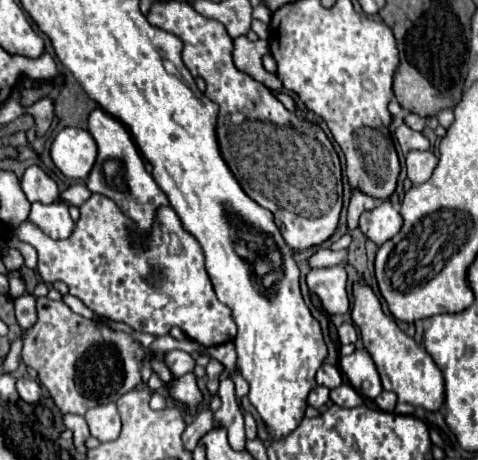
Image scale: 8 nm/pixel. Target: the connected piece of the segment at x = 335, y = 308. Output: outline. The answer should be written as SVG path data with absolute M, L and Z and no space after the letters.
M338 264L332 268L320 268L320 270L310 270L306 276L308 288L318 294L324 310L328 314L344 314L350 308L350 298L346 290L348 274L346 266Z

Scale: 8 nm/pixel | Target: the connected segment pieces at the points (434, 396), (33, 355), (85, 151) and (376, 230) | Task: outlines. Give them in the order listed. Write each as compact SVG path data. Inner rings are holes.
M364 282L354 284L352 320L360 330L364 348L376 360L376 368L380 372L384 390L392 390L398 396L398 402L406 402L416 408L424 408L428 412L438 412L444 404L444 376L440 368L434 364L432 356L414 342L414 338L406 336L396 326L394 318L382 312L376 294Z
M38 298L38 322L34 324L32 332L26 334L22 360L26 366L32 366L38 372L38 380L42 386L48 388L50 396L54 398L56 406L62 414L86 414L88 408L98 404L116 402L122 394L130 392L138 384L142 384L140 366L144 360L144 346L126 332L116 332L108 326L96 324L94 320L86 320L84 316L74 314L64 302L54 302L50 298Z
M64 128L52 142L52 160L68 178L86 178L96 160L96 142L88 130Z
M382 202L370 212L360 216L360 230L378 246L394 238L402 228L402 216L394 210L390 202Z

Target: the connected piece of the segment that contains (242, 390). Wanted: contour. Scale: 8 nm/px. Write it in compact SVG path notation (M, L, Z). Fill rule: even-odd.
M238 370L230 372L230 378L232 378L234 386L236 386L236 396L238 396L238 398L246 396L246 394L248 394L248 382L246 382L246 380L240 376L240 372L238 372Z

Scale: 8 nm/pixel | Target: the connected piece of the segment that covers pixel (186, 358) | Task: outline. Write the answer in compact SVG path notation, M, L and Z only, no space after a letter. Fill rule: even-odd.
M170 350L162 356L162 360L168 366L168 370L172 372L174 380L194 370L194 358L184 350Z

